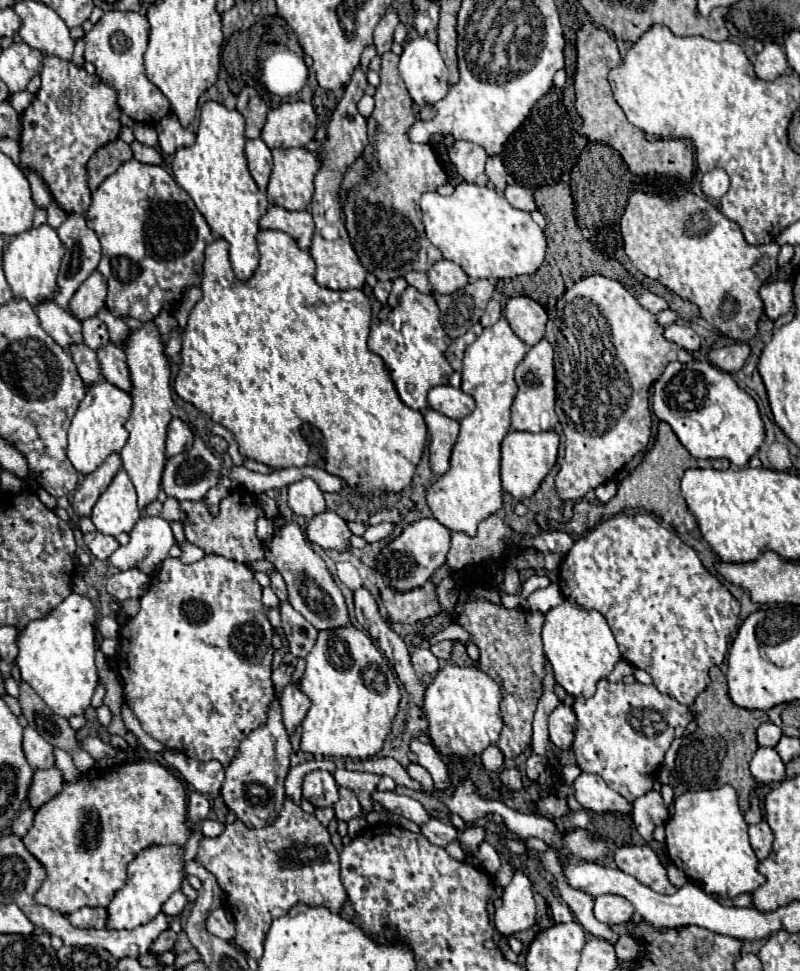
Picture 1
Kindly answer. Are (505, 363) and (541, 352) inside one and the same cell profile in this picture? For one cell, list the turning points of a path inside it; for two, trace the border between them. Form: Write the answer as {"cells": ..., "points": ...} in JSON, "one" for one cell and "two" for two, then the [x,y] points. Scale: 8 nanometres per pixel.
{"cells":"two","points":[[511,429],[510,409],[518,392],[514,371],[519,362],[527,355],[530,347]]}

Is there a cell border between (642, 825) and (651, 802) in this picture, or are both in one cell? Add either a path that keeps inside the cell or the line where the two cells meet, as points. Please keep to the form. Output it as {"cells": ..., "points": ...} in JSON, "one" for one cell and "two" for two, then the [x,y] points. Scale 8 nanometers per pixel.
{"cells":"one","points":[[641,815]]}

